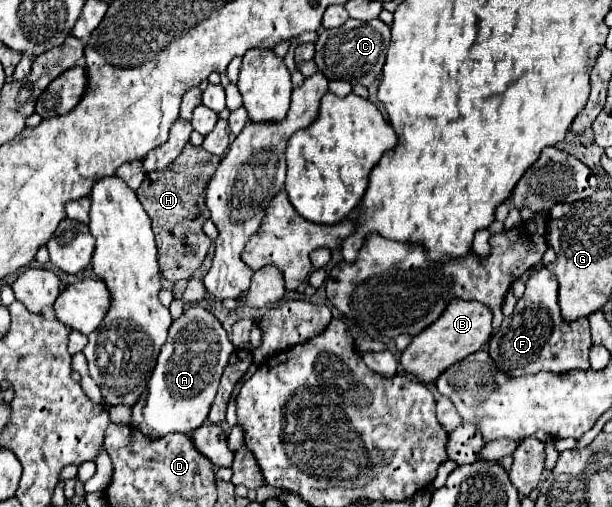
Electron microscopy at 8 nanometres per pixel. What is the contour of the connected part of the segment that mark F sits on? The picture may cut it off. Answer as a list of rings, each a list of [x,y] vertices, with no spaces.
[[[540,267],[526,281],[524,297],[516,303],[512,317],[504,319],[500,331],[490,339],[488,353],[500,371],[520,377],[538,371],[568,373],[572,369],[588,369],[590,345],[588,319],[568,323],[560,317],[556,277],[546,267]]]

